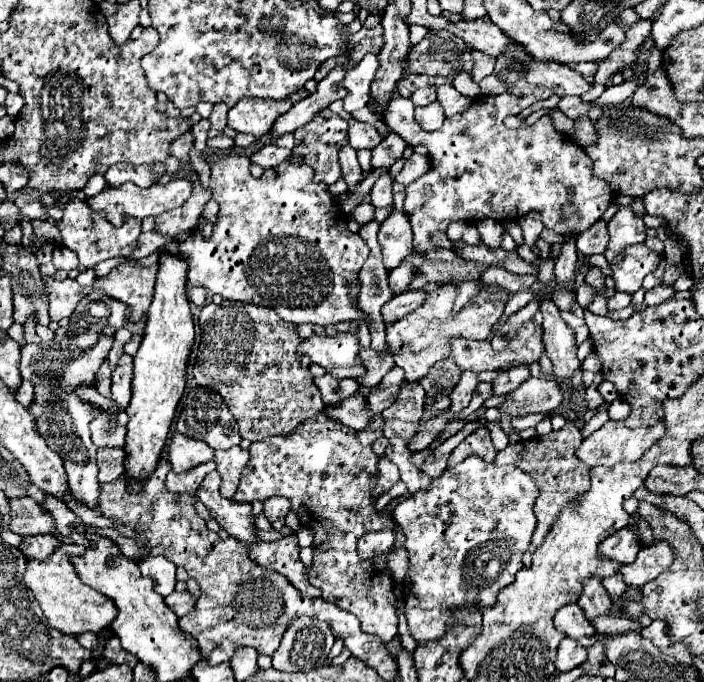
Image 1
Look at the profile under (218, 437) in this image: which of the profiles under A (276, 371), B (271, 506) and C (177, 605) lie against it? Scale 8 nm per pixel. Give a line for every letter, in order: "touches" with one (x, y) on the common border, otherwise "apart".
A: touches (227, 407)
B: apart
C: apart

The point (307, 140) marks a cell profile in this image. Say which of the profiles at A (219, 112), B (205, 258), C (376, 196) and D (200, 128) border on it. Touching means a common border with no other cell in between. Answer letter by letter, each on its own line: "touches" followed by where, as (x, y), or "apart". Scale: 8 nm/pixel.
A: apart
B: touches (313, 175)
C: apart
D: apart

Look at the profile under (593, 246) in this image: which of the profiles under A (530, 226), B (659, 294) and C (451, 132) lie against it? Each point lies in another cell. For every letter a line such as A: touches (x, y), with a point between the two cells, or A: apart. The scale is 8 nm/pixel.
A: apart
B: apart
C: touches (588, 228)

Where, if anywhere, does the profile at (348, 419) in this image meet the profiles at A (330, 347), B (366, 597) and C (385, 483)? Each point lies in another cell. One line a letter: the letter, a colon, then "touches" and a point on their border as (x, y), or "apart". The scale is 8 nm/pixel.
A: apart
B: touches (343, 423)
C: apart

